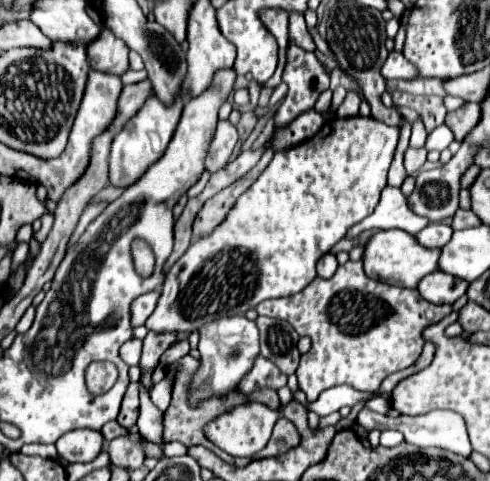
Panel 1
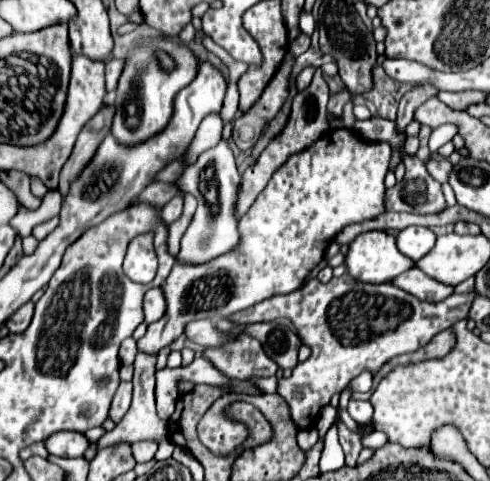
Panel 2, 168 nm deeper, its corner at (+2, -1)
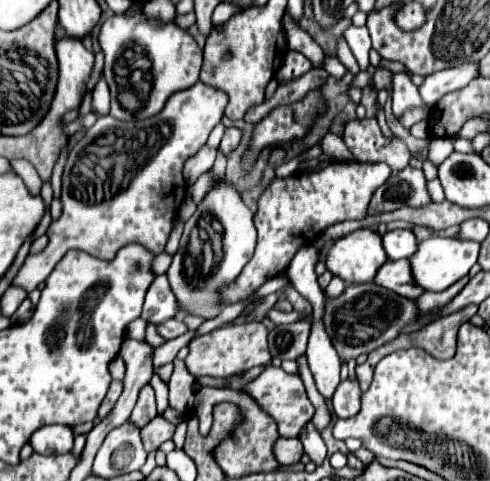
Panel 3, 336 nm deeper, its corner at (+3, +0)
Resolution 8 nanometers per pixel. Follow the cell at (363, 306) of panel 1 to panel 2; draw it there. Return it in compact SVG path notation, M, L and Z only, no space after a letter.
M344 273L342 277L332 277L328 283L310 279L294 293L270 297L230 319L236 325L248 325L286 317L296 327L302 343L312 349L312 355L304 363L298 363L288 379L282 377L278 381L278 395L288 401L292 421L304 429L316 423L320 409L326 407L332 395L340 393L350 379L358 377L366 369L374 375L390 359L418 351L436 333L464 319L474 297L474 293L454 293L440 303L418 301L414 295L394 287L392 283L362 283Z

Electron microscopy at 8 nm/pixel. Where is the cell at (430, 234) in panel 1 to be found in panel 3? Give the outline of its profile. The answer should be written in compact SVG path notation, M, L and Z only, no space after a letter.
M389 230L383 234L383 248L389 260L411 258L417 252L417 240L411 230Z

